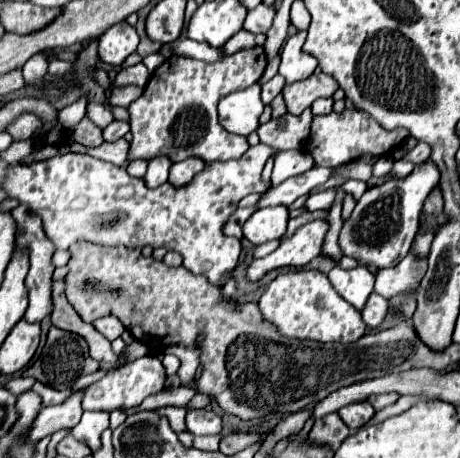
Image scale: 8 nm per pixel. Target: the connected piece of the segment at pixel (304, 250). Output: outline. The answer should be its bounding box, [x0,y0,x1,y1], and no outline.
[246,219,328,283]

